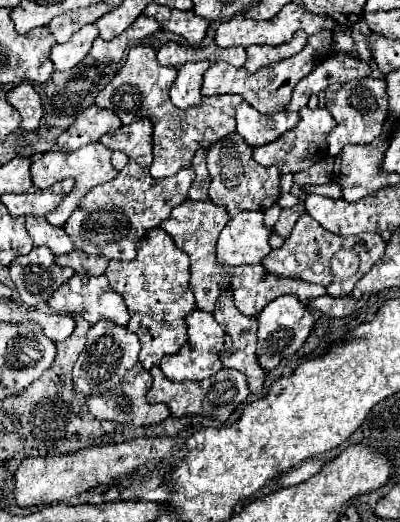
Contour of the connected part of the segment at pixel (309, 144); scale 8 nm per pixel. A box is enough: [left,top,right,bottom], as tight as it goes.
[252,108,334,174]

